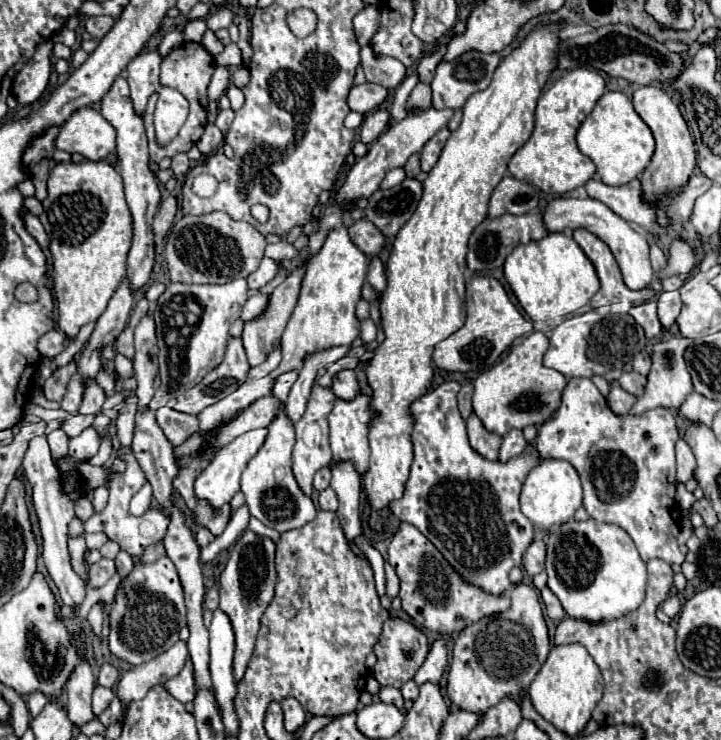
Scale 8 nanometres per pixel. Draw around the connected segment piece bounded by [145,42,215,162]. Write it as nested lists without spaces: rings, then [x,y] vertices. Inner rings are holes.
[[[183,42],[163,58],[163,64],[161,64],[161,86],[175,88],[187,98],[187,102],[189,102],[189,118],[183,124],[183,128],[179,130],[179,134],[171,140],[171,144],[165,146],[165,148],[159,148],[157,142],[155,142],[155,130],[153,130],[153,110],[155,110],[157,94],[153,94],[149,98],[147,110],[145,110],[145,126],[147,126],[147,138],[149,138],[149,162],[159,162],[161,158],[173,158],[179,152],[189,152],[197,144],[197,140],[201,138],[201,134],[205,130],[205,124],[207,124],[207,104],[209,104],[207,86],[209,86],[213,70],[215,70],[213,56],[197,42]]]

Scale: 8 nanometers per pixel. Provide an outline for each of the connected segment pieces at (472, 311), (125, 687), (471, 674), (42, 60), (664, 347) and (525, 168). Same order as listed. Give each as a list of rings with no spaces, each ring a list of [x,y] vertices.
[[[502,268],[493,270],[492,276],[477,274],[471,278],[471,282],[467,284],[465,306],[467,306],[467,320],[465,320],[463,328],[459,328],[447,340],[443,340],[435,346],[433,362],[441,370],[447,370],[447,372],[483,372],[483,370],[489,370],[495,364],[495,360],[513,344],[515,338],[529,334],[533,330],[533,324],[531,324],[531,320],[528,320],[529,317],[512,292],[503,275]]]
[[[179,640],[175,646],[171,646],[157,658],[141,664],[141,666],[133,666],[131,670],[127,670],[121,676],[121,680],[117,684],[119,698],[125,704],[129,704],[131,700],[141,700],[153,686],[165,684],[169,678],[177,676],[183,668],[187,656],[189,656],[187,644],[183,640]]]
[[[517,584],[511,592],[511,608],[503,614],[481,618],[459,632],[453,642],[445,694],[453,706],[467,712],[485,712],[503,698],[527,690],[551,650],[549,630],[535,588]]]
[[[51,40],[39,44],[35,56],[15,76],[13,92],[19,104],[33,104],[45,92],[51,74],[51,60],[49,60],[51,50],[53,50]]]
[[[673,336],[669,340],[661,340],[657,344],[653,344],[651,348],[651,372],[647,376],[647,390],[643,392],[643,396],[635,402],[635,406],[631,408],[631,414],[643,414],[651,408],[679,408],[685,398],[693,392],[693,382],[691,382],[691,374],[687,372],[685,366],[685,348],[691,344],[689,338],[683,336]]]
[[[575,68],[557,78],[539,98],[535,110],[535,130],[531,138],[509,160],[509,172],[525,180],[545,194],[563,196],[577,186],[585,186],[595,176],[595,164],[579,152],[575,134],[581,122],[591,114],[597,100],[605,92],[605,80],[599,72],[587,68]]]

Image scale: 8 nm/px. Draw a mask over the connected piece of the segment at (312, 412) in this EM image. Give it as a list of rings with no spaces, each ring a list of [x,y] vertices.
[[[315,384],[311,388],[311,396],[307,400],[307,410],[303,418],[295,424],[297,432],[297,442],[293,446],[293,474],[299,484],[299,488],[309,496],[313,492],[313,476],[319,468],[329,466],[331,462],[331,448],[329,448],[329,426],[327,426],[327,416],[331,412],[331,406],[335,404],[335,394],[331,388],[323,388]]]

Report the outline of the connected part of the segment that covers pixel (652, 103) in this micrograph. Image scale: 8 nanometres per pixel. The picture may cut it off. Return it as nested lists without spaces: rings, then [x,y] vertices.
[[[651,84],[641,86],[633,92],[633,106],[635,106],[637,114],[643,118],[643,122],[651,128],[655,142],[657,142],[655,154],[641,178],[643,196],[647,200],[657,200],[667,194],[673,196],[687,184],[691,172],[695,170],[695,144],[693,144],[691,132],[687,128],[687,122],[683,120],[677,102],[669,94],[665,94],[661,88],[655,88]]]

